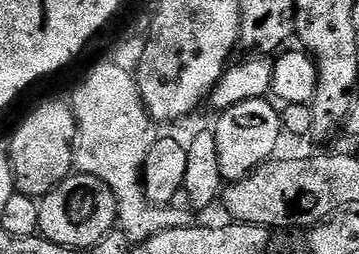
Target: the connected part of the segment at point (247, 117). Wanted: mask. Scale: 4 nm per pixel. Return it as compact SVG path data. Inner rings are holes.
M253 99L249 103L237 103L237 107L229 107L216 116L219 118L213 124L213 132L217 139L217 163L221 163L224 182L245 179L254 169L276 156L275 148L279 145L279 137L284 136L284 131L279 122L280 110L274 107L270 100Z

